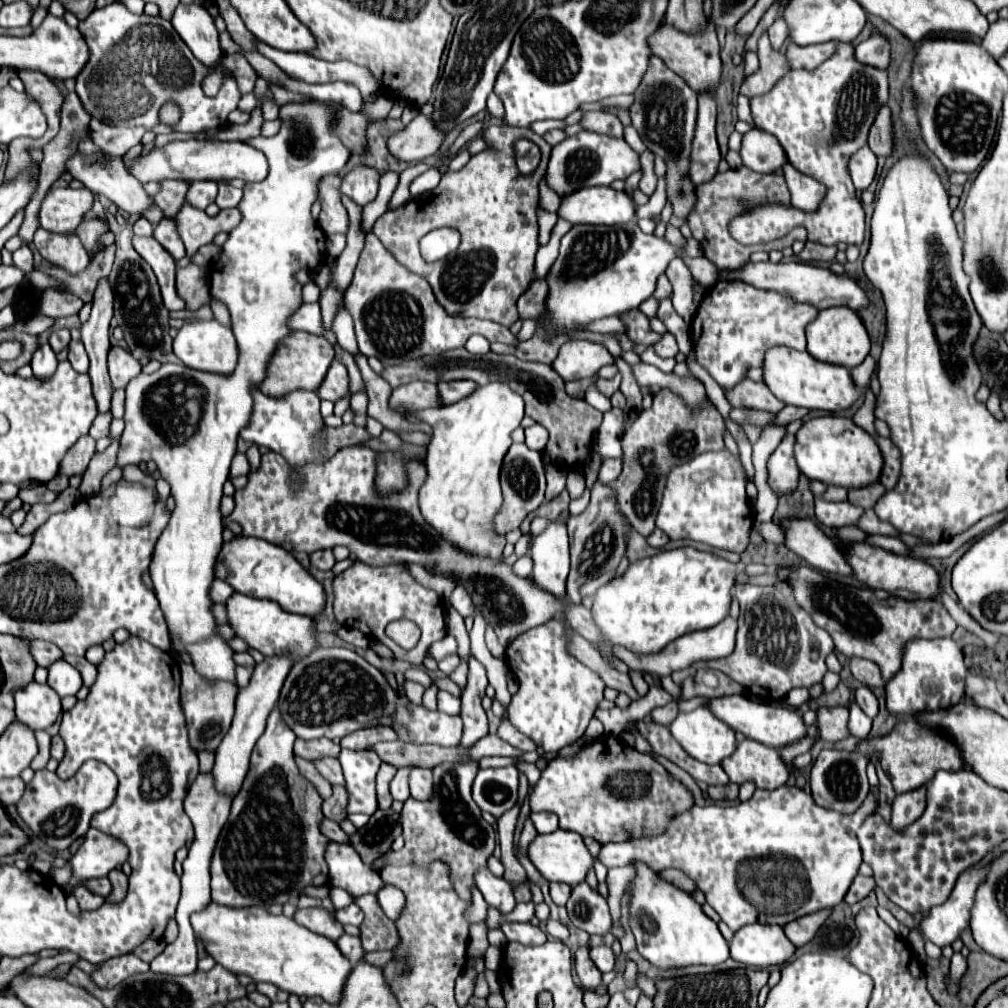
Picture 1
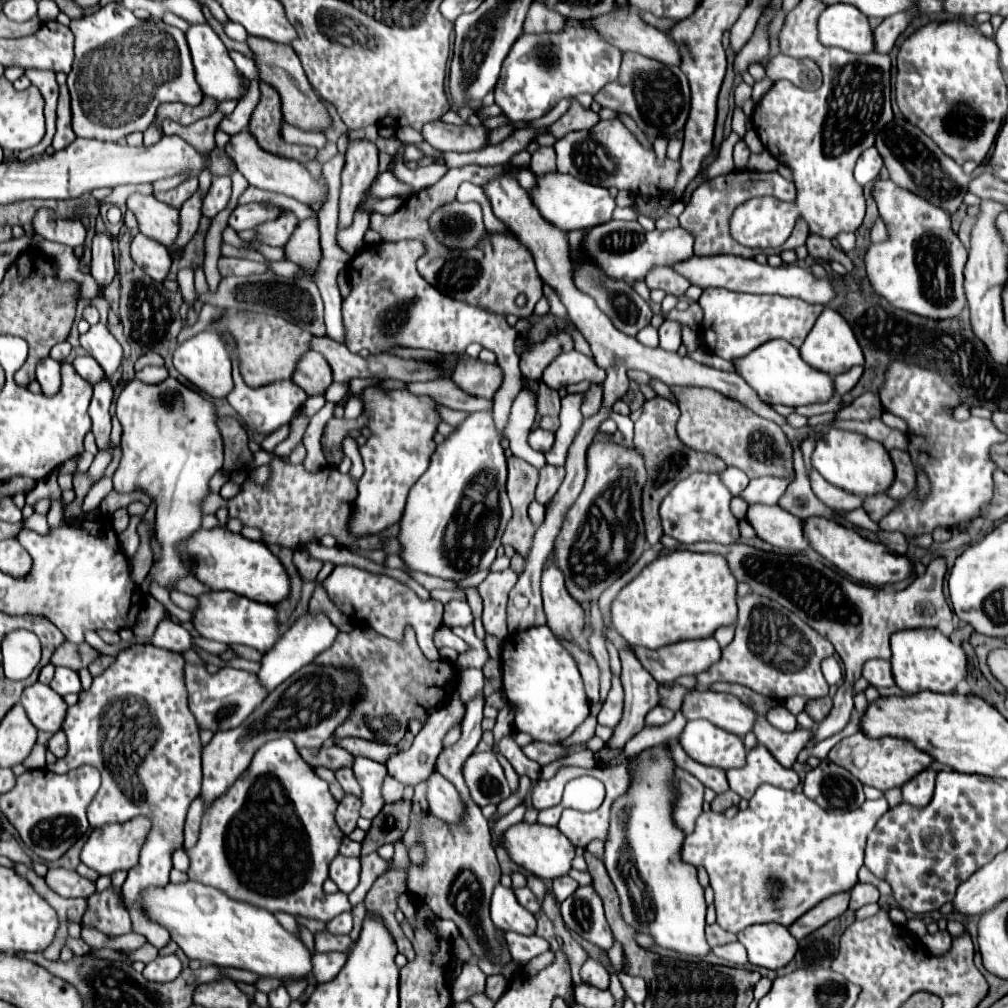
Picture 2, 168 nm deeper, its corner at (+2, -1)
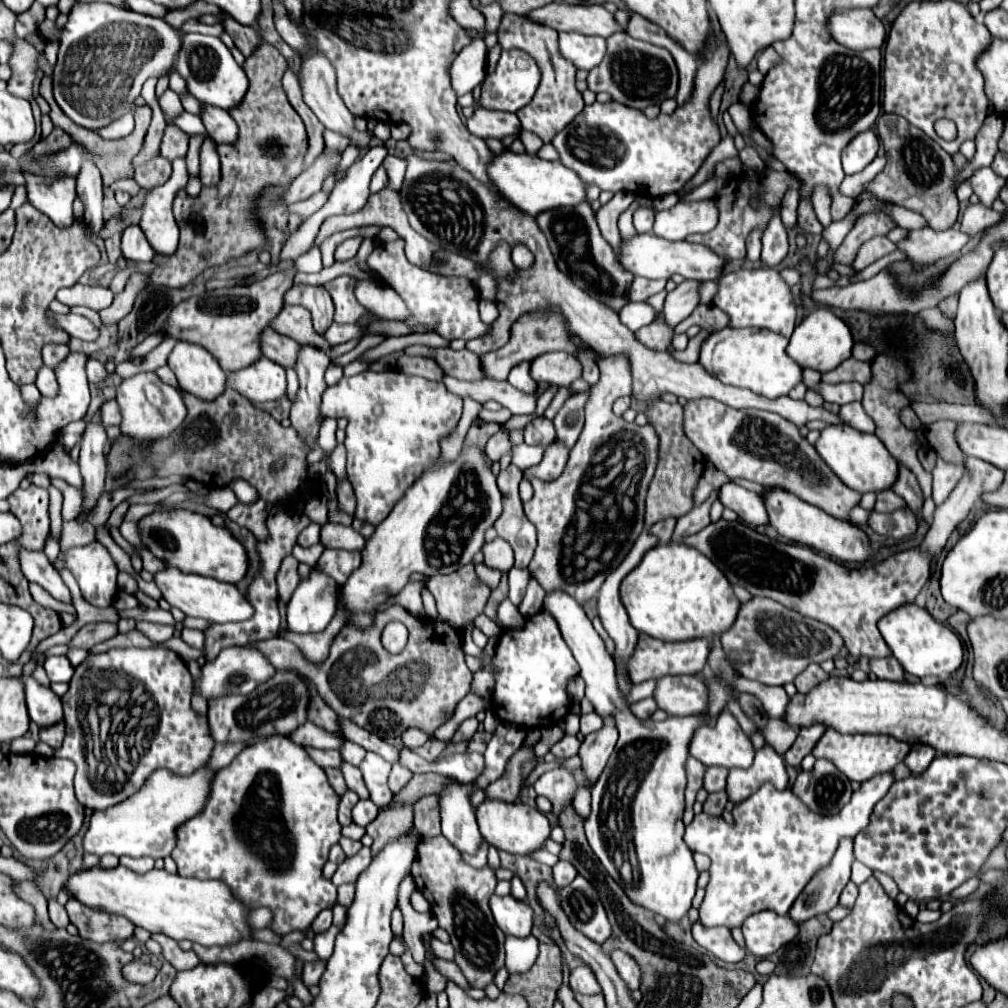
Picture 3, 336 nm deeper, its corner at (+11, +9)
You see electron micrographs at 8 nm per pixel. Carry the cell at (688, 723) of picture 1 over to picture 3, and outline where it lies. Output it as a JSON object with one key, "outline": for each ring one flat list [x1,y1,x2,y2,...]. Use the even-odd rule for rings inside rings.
{"outline":[[722,711,714,727,700,725,690,743,690,755,702,761,706,767,740,767,752,765,756,749,750,737,740,729,730,711]]}

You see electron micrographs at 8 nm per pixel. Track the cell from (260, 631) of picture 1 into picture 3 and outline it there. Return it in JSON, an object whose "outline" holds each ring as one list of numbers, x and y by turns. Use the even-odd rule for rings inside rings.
{"outline":[[166,567,166,571,158,571,158,575,154,575,154,581,158,589,162,591,162,597,172,607,178,607,180,611,184,611,184,615,188,617,202,617,210,623,230,623,230,621,246,621,254,613,246,597,230,583,206,579,202,575,188,575,178,571,176,567]]}

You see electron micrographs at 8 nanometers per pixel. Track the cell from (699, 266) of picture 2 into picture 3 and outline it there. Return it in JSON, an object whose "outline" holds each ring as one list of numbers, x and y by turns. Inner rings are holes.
{"outline":[[636,233,628,241,622,239,620,243,620,263,626,271,630,271,636,277,646,279,670,279,674,273,680,273,686,279,718,279,722,275,722,267,728,263,728,259,716,255,704,245,694,245,688,241,668,241,658,239,652,233]]}

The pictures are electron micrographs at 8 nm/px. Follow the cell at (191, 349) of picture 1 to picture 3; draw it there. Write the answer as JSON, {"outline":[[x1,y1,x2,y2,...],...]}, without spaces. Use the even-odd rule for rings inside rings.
{"outline":[[178,341,168,357,180,387,202,401,214,401,226,389,226,373,200,345]]}

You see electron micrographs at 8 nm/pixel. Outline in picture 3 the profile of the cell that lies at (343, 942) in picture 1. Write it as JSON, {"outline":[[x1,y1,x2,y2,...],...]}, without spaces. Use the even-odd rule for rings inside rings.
{"outline":[[316,961,316,963,304,963,304,971,302,971,302,981,306,983,306,987,318,985,322,973,324,973,326,961]]}

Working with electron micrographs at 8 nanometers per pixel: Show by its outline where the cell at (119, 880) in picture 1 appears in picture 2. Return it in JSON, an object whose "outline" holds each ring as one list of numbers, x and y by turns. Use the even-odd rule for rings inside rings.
{"outline":[[107,887,101,893,91,895,89,907,83,915,83,923,85,925,93,925,95,929,99,929,101,933,115,937,115,935,123,935,131,931,131,919,129,913,125,911,125,907,121,905,119,899,119,891,115,887]]}

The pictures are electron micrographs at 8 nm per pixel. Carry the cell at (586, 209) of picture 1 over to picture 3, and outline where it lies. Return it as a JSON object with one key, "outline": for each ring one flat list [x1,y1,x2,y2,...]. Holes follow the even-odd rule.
{"outline":[[506,149,500,155,492,155,486,173,490,183,498,189,498,193,504,199,508,199,518,209,526,211,532,217,536,217,546,209,560,207,560,205,576,205,586,199,584,183,580,181,580,177,568,167,564,167,560,161,544,161,536,155,512,153,510,149]]}

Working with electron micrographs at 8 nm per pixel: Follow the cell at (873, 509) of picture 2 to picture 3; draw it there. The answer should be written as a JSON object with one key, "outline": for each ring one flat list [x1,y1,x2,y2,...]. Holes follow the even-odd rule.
{"outline":[[882,491,878,493,878,501,876,501,876,507,874,511,878,513,894,513,898,509,906,509,906,503,902,497,898,497,894,491]]}

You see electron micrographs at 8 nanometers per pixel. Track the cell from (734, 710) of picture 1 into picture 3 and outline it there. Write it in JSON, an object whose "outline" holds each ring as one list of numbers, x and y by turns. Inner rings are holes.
{"outline":[[666,675,656,681,654,701,668,715,696,715,706,709,706,687,696,675]]}

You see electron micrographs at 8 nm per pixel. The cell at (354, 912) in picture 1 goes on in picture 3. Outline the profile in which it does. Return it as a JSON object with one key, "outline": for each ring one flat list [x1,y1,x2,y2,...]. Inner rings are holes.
{"outline":[[326,909,326,911,322,911,322,913,314,919,312,931,314,931,314,933,324,933,330,925,332,925,332,909]]}

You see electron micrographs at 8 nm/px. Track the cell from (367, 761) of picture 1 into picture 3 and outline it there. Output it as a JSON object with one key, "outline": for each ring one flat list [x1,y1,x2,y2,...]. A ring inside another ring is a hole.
{"outline":[[366,753,362,765,360,765,360,771,364,775,364,781,366,781,366,787,370,791,370,799,378,805,378,807,384,807,384,805,390,805,392,799,394,799,394,793,390,791,388,787,388,775,390,775,390,769,392,765,388,761,384,761,380,755,376,753]]}

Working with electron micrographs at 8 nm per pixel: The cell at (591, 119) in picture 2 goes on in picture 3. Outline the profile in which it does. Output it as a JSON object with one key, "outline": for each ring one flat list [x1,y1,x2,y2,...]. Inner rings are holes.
{"outline":[[506,13,502,17,500,29,498,29,498,41,504,49,520,49,538,63,538,67,542,71,540,87,538,87,534,99,526,107,522,107,522,111,516,111,516,115,522,123,522,129,536,133,544,143,552,143,554,135,558,131,562,131,584,109,582,95,574,85,576,67,566,57,562,57,562,53,558,51,558,33,554,29,532,23,532,21,524,19,522,15]]}

